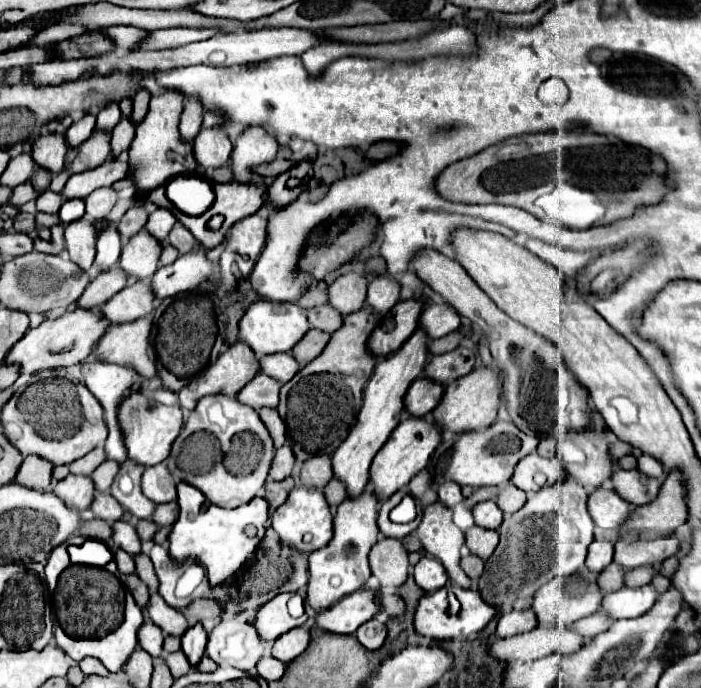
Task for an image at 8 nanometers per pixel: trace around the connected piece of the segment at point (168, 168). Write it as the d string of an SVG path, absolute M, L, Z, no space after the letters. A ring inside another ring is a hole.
M165 92L161 96L153 96L151 104L149 104L149 112L145 116L145 120L137 126L135 132L135 140L131 142L129 148L129 180L133 180L135 184L135 202L143 204L145 196L155 190L161 188L163 184L167 184L169 180L173 180L175 176L183 176L185 172L191 174L195 172L197 164L193 158L193 146L191 144L183 144L179 140L179 116L183 112L183 94L181 92ZM187 156L187 168L185 168L185 158Z

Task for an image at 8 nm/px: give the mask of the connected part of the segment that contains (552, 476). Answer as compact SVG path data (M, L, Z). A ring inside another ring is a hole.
M529 454L515 466L511 482L525 492L539 492L543 486L553 486L557 480L563 480L565 472L559 462L541 458L539 454Z

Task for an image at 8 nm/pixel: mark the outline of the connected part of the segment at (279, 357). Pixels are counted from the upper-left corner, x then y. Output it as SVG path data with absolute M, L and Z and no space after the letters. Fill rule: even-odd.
M269 354L269 356L261 356L259 358L259 370L271 378L275 378L277 382L285 384L287 380L291 380L291 376L295 376L295 372L299 370L295 358L291 354Z

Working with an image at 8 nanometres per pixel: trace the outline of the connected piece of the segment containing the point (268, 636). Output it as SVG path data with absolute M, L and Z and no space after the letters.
M277 594L273 600L265 602L255 616L255 628L261 640L277 640L281 634L301 626L307 620L307 614L301 618L291 618L287 612L287 600L291 594Z

